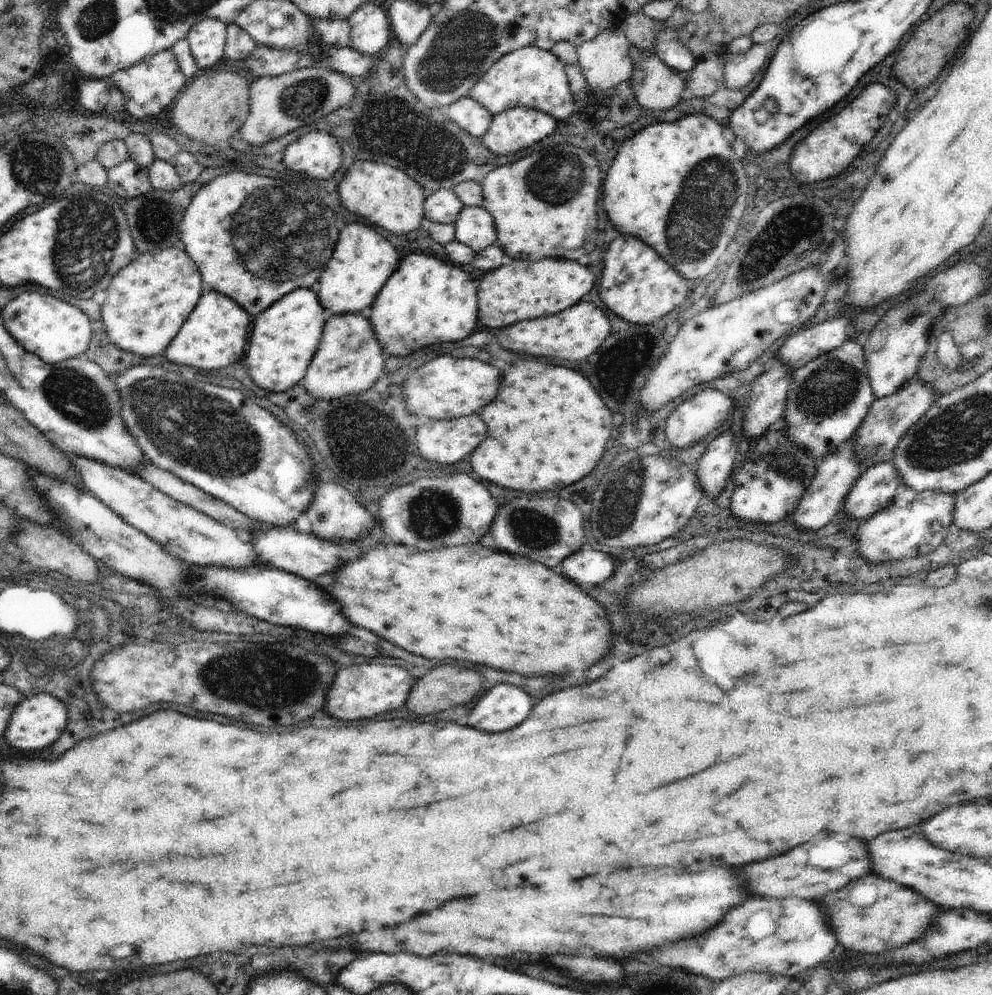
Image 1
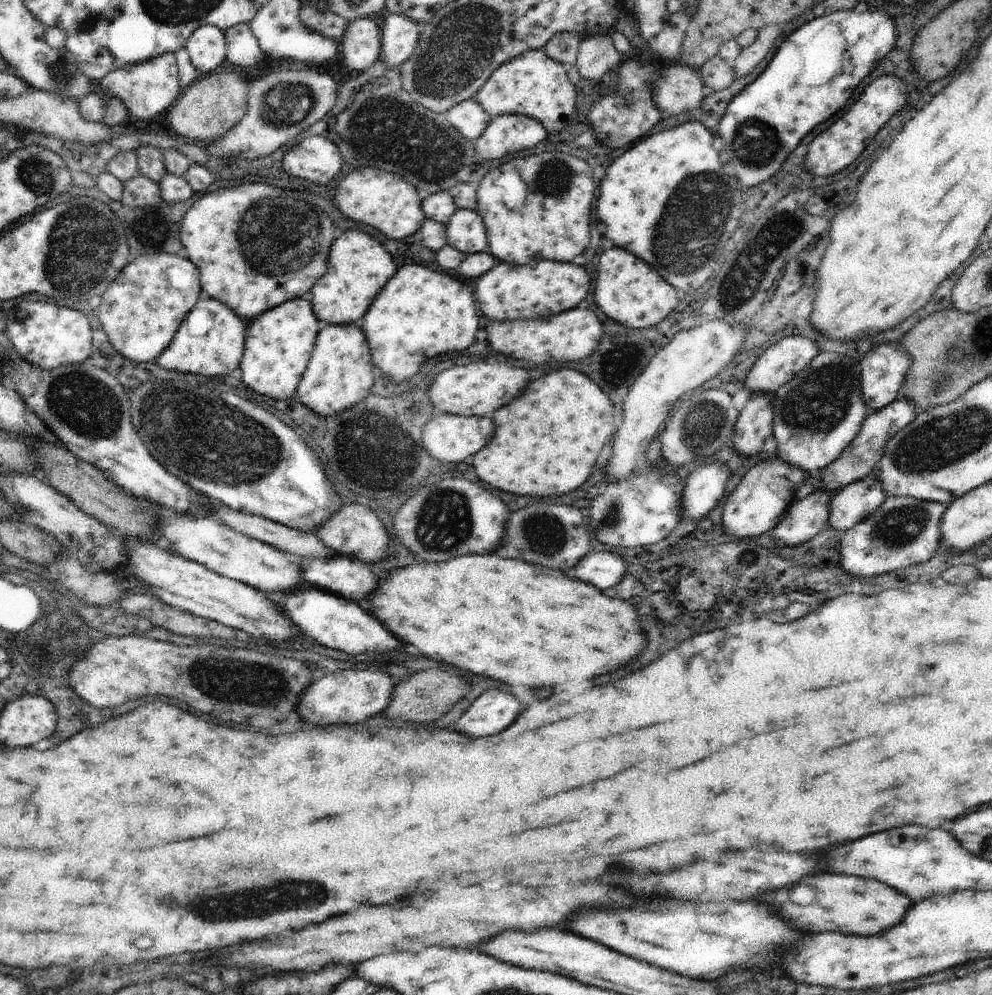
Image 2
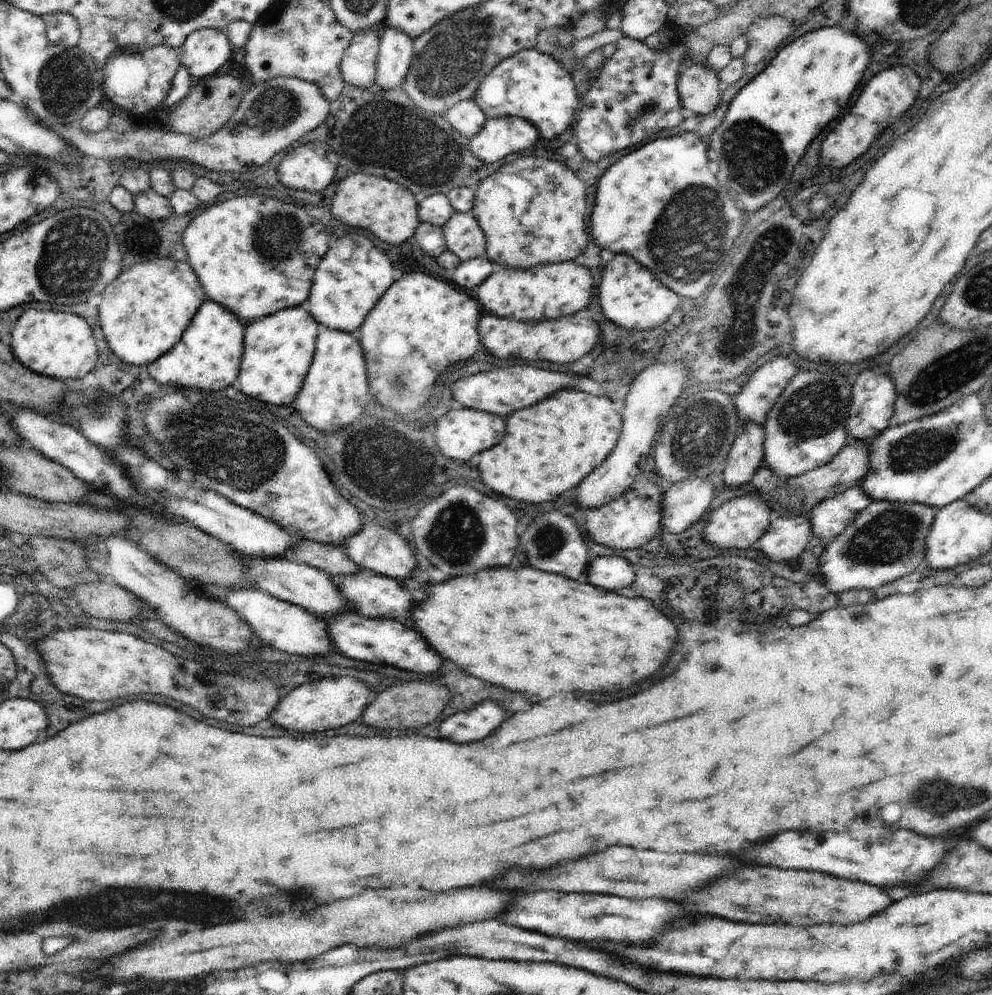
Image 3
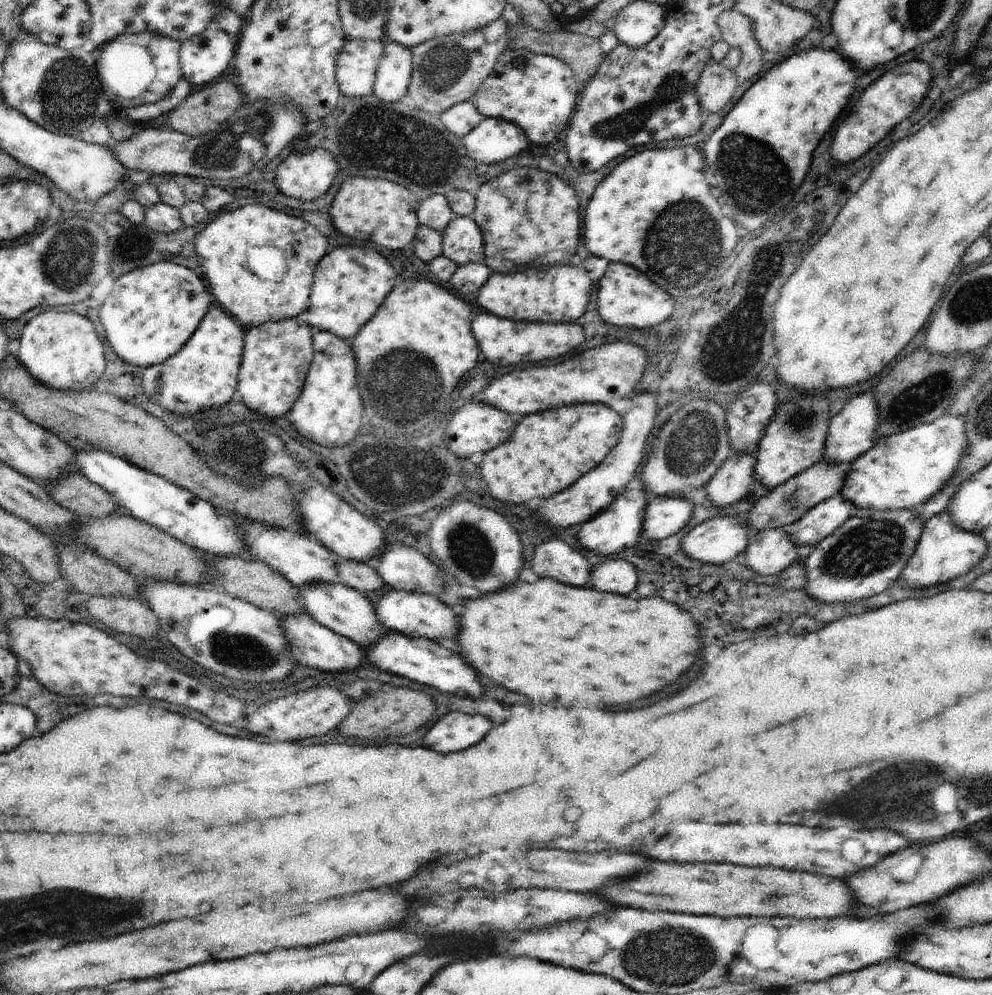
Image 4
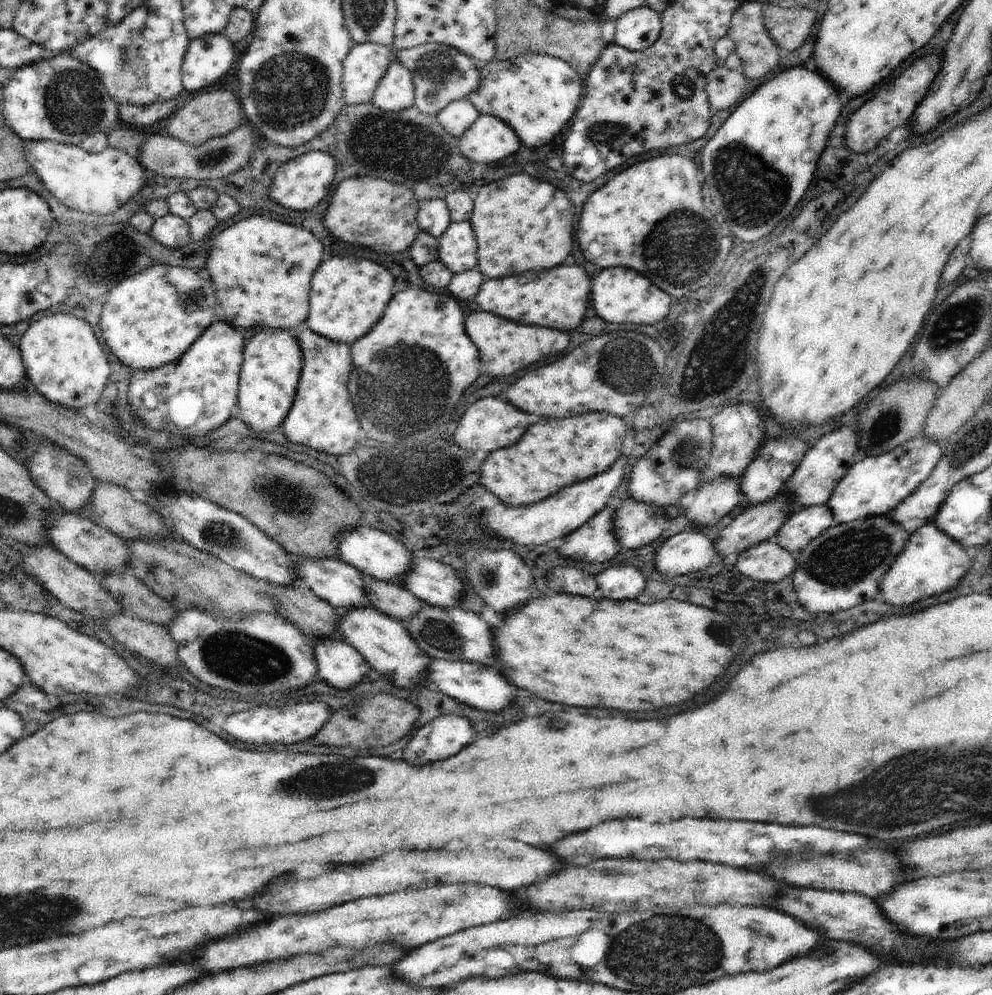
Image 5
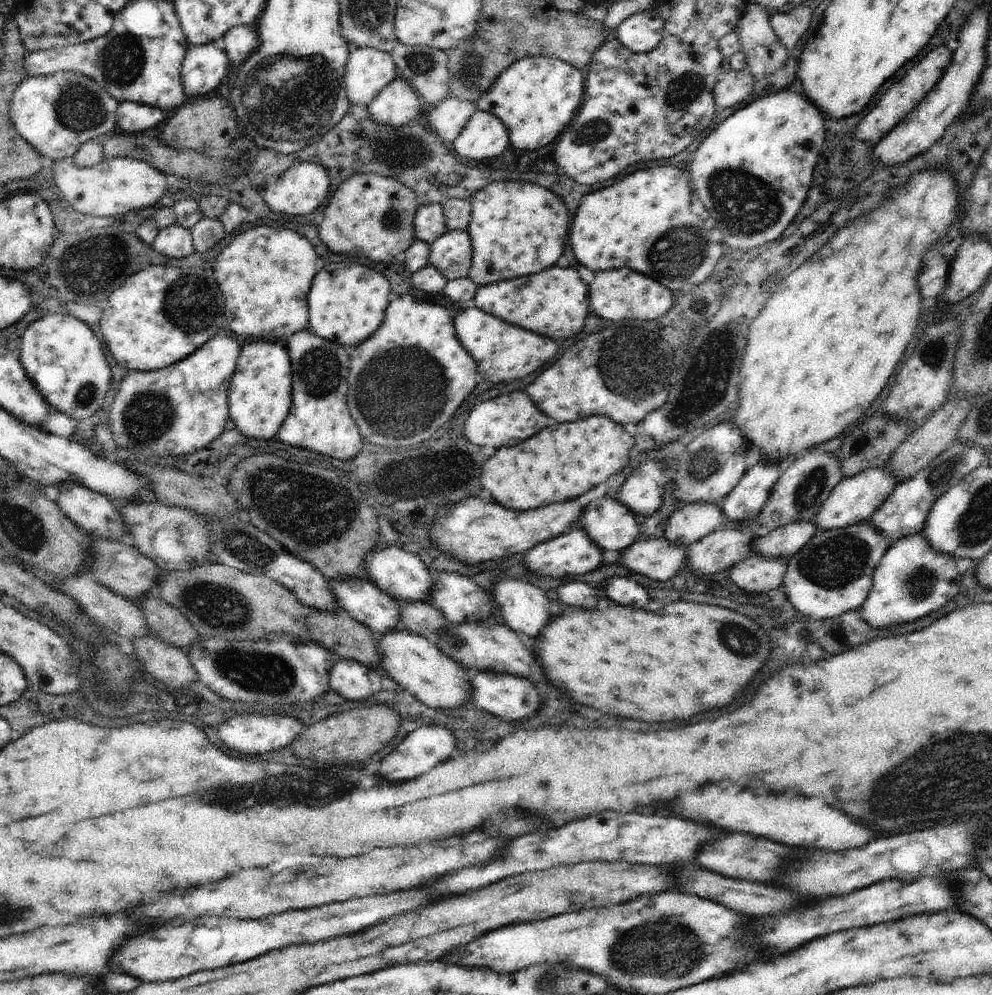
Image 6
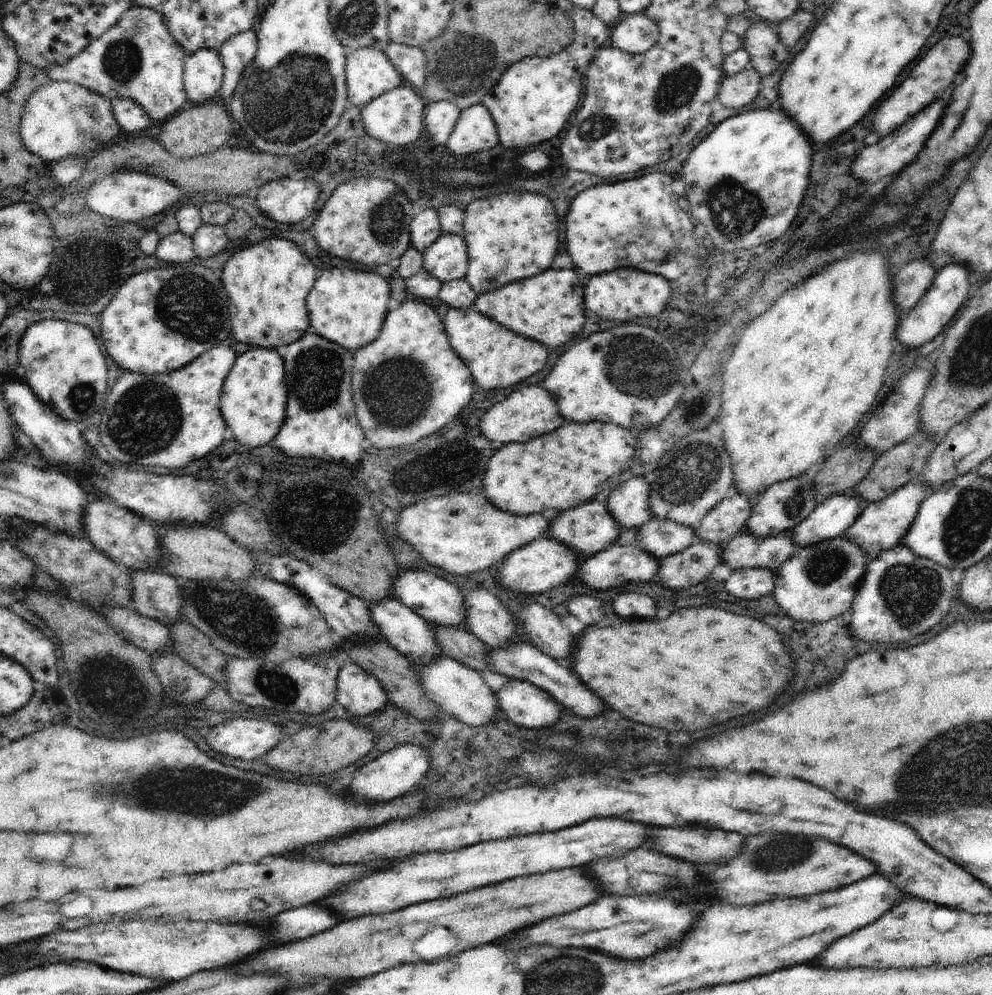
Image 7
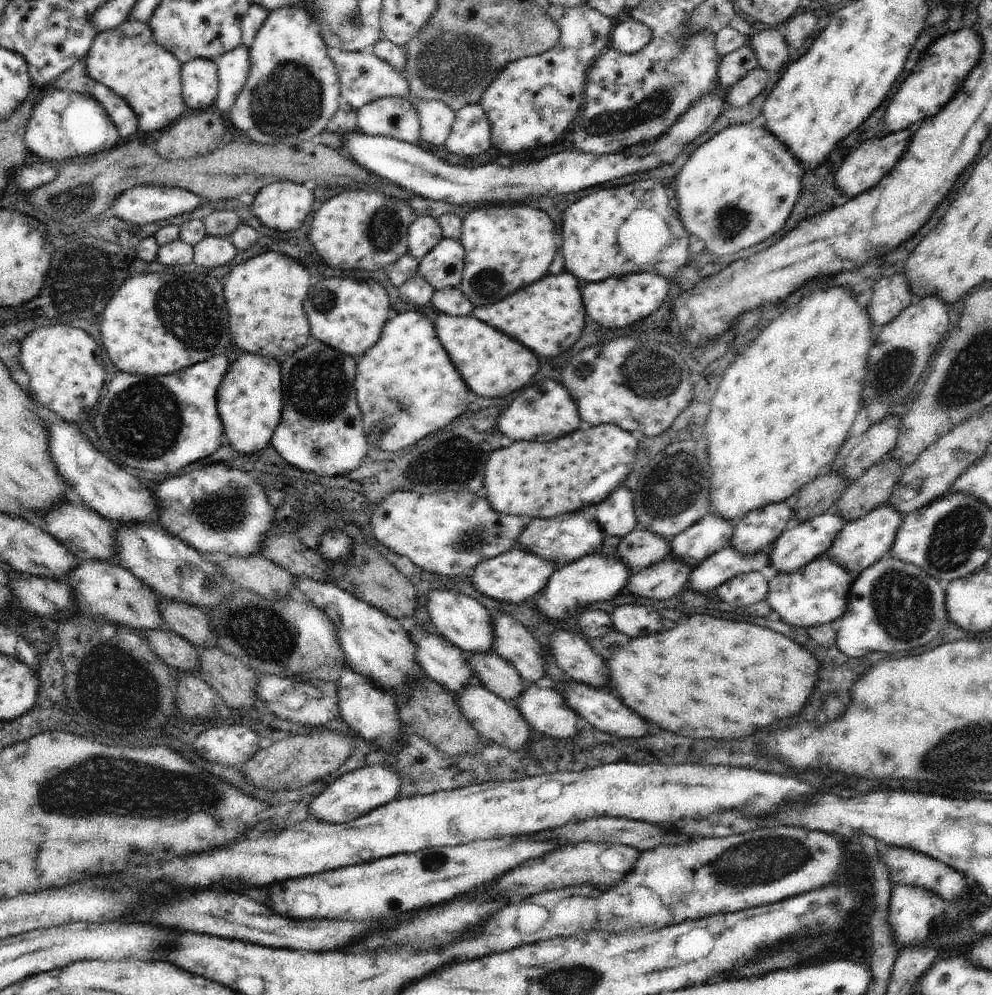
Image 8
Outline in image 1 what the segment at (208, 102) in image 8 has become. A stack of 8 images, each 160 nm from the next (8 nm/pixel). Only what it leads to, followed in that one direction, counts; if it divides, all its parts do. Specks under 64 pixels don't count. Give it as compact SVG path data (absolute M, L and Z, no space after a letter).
M205 18L190 28L187 39L200 71L209 70L224 57L227 25L215 18Z

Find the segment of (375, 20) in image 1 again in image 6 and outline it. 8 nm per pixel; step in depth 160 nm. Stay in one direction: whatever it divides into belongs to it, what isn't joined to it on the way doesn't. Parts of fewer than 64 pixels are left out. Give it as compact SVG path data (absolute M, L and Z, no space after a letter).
M374 47L352 48L343 76L347 97L352 105L368 106L397 76L391 53Z

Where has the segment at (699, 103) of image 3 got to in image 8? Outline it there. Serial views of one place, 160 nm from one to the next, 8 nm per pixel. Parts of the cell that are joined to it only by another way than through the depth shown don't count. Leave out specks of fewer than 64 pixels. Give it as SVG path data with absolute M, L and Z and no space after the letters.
M757 66L728 89L726 105L744 106L747 102L750 102L764 86L767 86L770 75L771 73L768 70Z

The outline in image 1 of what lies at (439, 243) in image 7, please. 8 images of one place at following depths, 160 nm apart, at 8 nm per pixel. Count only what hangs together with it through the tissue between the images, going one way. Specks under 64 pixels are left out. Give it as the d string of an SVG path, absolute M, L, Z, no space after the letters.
M465 207L457 217L455 240L478 251L495 244L495 231L492 216L483 207Z

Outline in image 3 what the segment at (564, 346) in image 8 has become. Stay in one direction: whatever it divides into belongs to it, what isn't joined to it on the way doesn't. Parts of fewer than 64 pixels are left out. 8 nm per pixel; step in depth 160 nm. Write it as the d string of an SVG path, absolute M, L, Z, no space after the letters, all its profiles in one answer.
M562 262L562 264L543 264L529 268L527 271L503 268L493 272L472 293L478 298L485 314L492 313L500 318L514 319L515 321L551 321L567 316L575 315L584 310L590 304L593 295L594 278L589 268L574 262Z

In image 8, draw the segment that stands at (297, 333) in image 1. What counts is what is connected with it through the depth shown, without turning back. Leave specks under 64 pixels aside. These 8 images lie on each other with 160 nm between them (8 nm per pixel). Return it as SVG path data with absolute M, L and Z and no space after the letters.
M242 353L234 363L230 363L217 394L217 411L228 442L238 452L254 454L264 450L271 442L272 435L281 421L283 396L281 391L280 364L275 359Z

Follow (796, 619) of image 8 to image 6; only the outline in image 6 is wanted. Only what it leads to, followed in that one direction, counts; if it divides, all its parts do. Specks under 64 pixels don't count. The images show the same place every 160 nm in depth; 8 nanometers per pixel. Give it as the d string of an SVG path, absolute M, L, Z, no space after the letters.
M867 522L858 523L843 529L819 532L814 535L787 563L783 578L782 590L788 600L798 609L806 620L821 621L827 618L836 618L848 611L860 608L872 586L872 576L877 564L881 563L884 553L894 542L882 533L879 533Z

